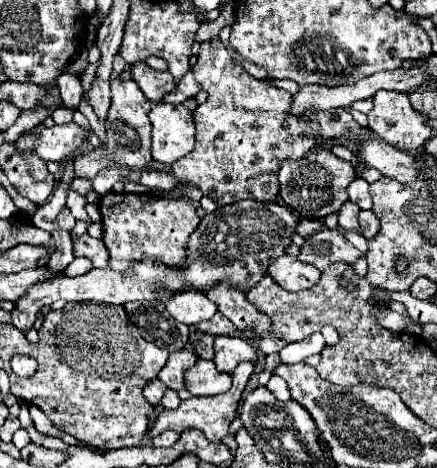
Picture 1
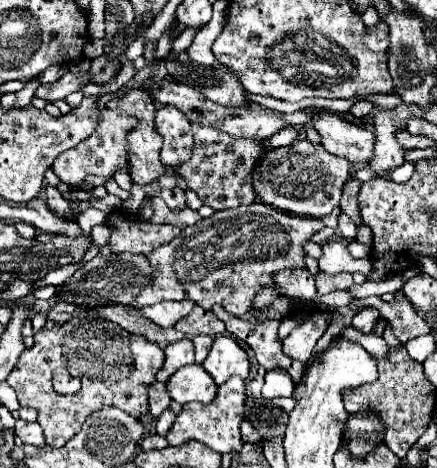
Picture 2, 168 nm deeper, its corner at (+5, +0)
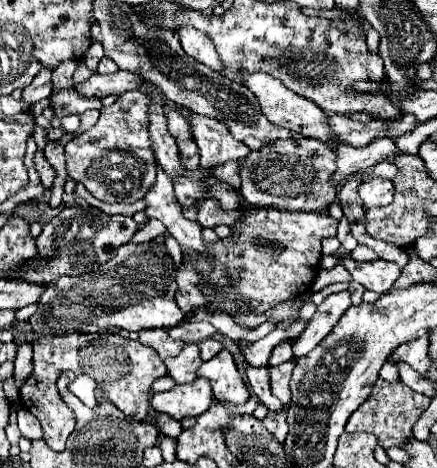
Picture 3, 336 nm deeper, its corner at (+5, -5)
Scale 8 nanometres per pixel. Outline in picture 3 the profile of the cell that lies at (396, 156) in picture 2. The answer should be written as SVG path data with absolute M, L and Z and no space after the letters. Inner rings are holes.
M370 175L360 185L360 197L362 197L362 203L366 209L388 205L394 199L394 183L392 183L392 179Z

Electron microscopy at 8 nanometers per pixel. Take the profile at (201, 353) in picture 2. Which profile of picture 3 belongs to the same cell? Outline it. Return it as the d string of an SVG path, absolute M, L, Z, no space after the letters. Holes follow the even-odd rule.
M208 339L208 341L202 341L198 347L200 347L200 359L208 361L222 349L222 343L218 339Z

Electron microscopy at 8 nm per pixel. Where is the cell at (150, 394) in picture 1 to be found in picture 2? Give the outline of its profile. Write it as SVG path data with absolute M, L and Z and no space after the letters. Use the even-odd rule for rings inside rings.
M154 382L154 384L150 386L148 400L150 400L150 414L152 414L154 418L158 418L158 416L170 406L168 392L166 392L164 384L160 384L160 382Z

